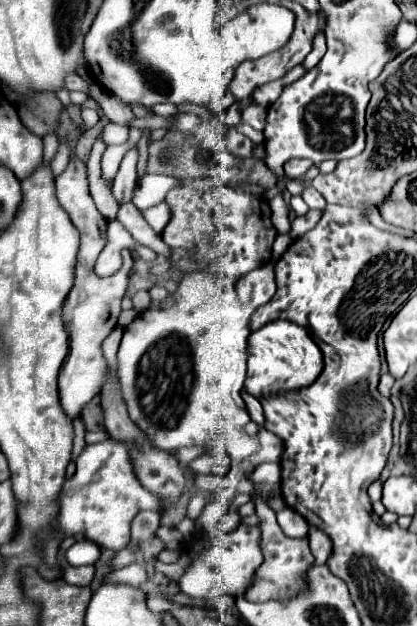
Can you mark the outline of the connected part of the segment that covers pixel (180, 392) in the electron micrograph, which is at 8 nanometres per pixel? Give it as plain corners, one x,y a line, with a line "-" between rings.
273,263
243,275
235,289
227,289
217,273
213,274
221,281
213,281
203,268
192,272
179,283
173,307
143,311
125,327
117,353
121,393
131,421
147,433
157,449
221,447
239,463
255,455
261,447
257,437
249,437
243,429
251,419
240,392
249,356
249,318
277,291

